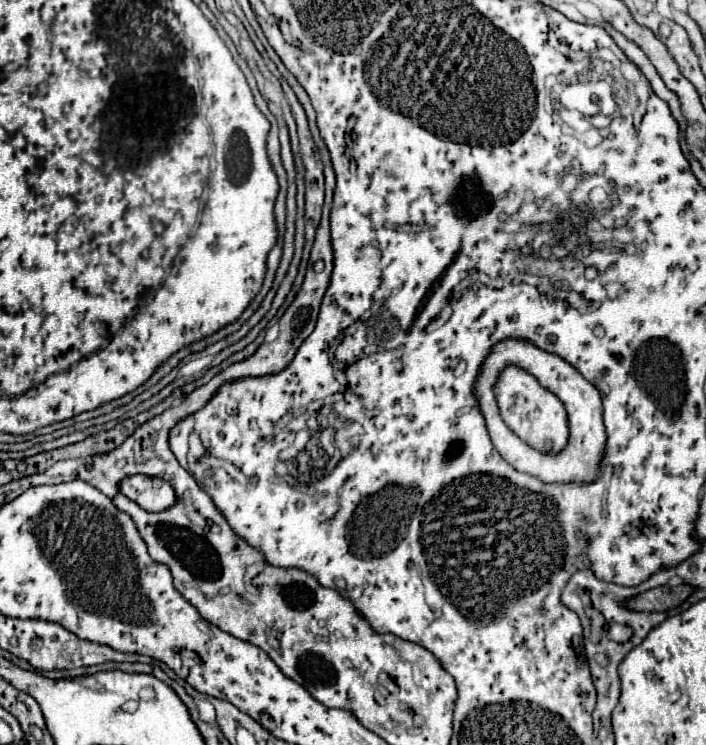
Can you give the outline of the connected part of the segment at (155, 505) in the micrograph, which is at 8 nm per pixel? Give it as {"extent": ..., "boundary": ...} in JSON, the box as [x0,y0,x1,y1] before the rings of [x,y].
{"extent":[120,475,176,513],"boundary":[[[132,475],[120,483],[120,491],[150,513],[166,511],[176,505],[176,493],[172,485],[158,477]]]}

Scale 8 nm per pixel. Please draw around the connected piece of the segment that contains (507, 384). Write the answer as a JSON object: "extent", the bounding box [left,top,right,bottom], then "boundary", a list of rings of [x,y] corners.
{"extent":[494,365,568,451],"boundary":[[[506,365],[494,383],[494,395],[504,423],[522,441],[526,441],[538,451],[562,451],[566,447],[566,439],[568,439],[566,409],[554,393],[550,393],[538,383],[534,375],[530,375],[522,367]]]}

